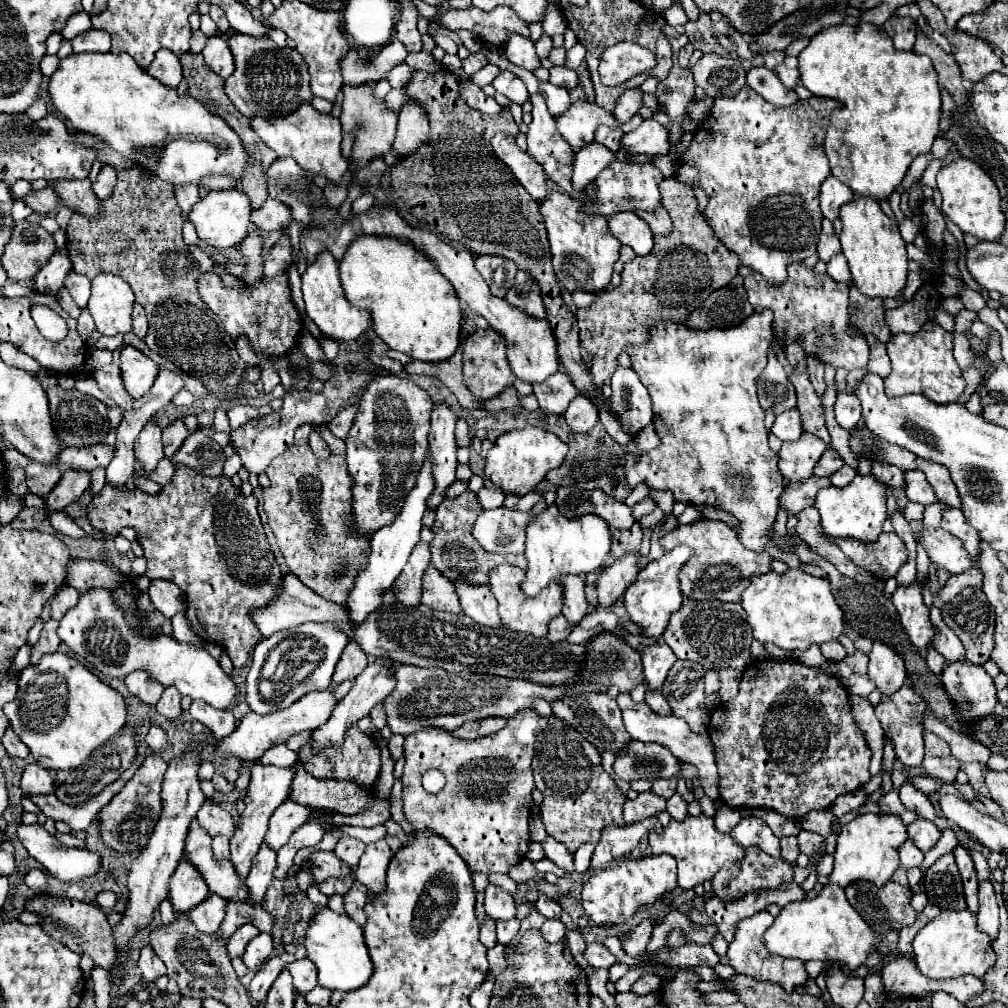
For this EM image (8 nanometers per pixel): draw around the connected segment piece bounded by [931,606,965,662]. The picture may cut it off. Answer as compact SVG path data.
M931 606L931 624L935 628L933 646L943 654L943 658L949 662L963 660L963 654L965 654L963 644L961 644L961 640L957 640L957 634L941 620L937 606Z

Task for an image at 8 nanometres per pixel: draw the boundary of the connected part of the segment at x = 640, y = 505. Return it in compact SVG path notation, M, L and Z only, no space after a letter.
M645 498L645 500L641 500L641 502L637 502L637 504L633 506L633 516L639 520L641 516L651 514L651 512L655 510L655 506L657 506L657 504L653 504L651 498Z

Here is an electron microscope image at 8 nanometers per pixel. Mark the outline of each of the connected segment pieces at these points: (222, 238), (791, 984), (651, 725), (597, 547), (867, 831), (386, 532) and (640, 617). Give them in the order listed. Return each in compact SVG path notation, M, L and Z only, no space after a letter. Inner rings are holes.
M211 190L193 206L189 218L197 226L197 234L201 240L215 248L229 248L241 244L249 234L251 210L251 202L241 190Z
M761 910L761 912L755 912L753 916L741 920L737 924L737 934L735 934L735 940L729 944L729 950L725 954L725 958L721 956L721 962L723 964L731 964L739 974L747 974L755 980L769 980L769 982L775 982L779 986L783 986L787 992L791 992L793 988L801 986L807 982L809 974L805 970L805 964L801 960L785 960L783 956L773 956L767 948L765 948L765 942L763 942L763 932L773 924L773 916L767 912L767 910Z
M619 694L617 696L617 704L623 712L623 722L625 722L625 730L631 734L633 740L641 740L641 742L657 742L667 746L679 760L695 764L699 768L699 780L701 780L701 788L709 798L717 798L719 796L719 788L717 788L717 762L715 762L715 752L713 752L713 742L709 740L707 734L697 734L689 728L689 724L685 724L685 720L677 718L677 716L659 716L655 714L645 702L633 702L633 698L629 694Z
M549 506L545 512L535 516L527 526L527 542L525 542L525 558L527 558L527 578L521 584L525 596L537 596L551 582L559 582L565 574L589 574L603 566L605 554L611 548L609 524L599 516L587 514L581 518L565 518L557 506Z
M861 814L849 824L841 826L837 834L835 848L835 868L829 876L829 882L845 888L853 880L869 880L875 886L883 886L891 880L893 872L899 866L899 846L907 840L905 824L897 814Z
M429 454L417 474L417 482L415 486L409 490L405 502L403 502L403 508L401 512L395 516L393 524L389 526L383 526L379 530L373 532L371 536L371 556L369 556L369 564L359 572L357 580L355 580L355 588L347 600L347 608L349 608L349 616L355 624L363 622L367 618L369 612L377 610L381 604L383 604L383 590L391 588L395 578L401 574L403 566L407 564L407 558L413 550L413 546L419 542L419 530L423 526L421 518L423 518L423 512L427 508L427 500L429 496L433 494L433 472L429 472Z
M677 546L669 552L665 552L659 560L649 562L645 566L645 570L639 572L639 578L625 590L625 594L623 594L625 608L631 616L631 620L643 626L645 636L659 638L665 632L665 626L669 622L669 614L681 606L683 592L681 592L677 574L691 556L693 556L693 550L689 546Z

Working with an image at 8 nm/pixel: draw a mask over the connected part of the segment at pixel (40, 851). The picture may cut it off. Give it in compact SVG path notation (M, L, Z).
M21 824L17 828L17 840L21 840L27 852L35 856L49 874L63 882L81 880L95 874L101 866L97 852L89 852L85 848L65 848L41 824Z

